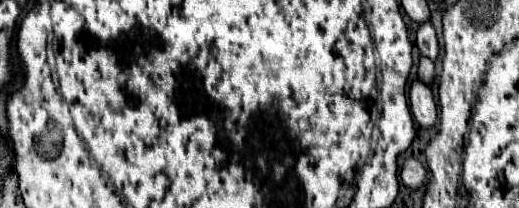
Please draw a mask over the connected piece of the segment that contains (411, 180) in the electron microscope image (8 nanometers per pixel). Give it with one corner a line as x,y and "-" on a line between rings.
406,159
404,167
402,167
402,171
400,171
402,183
404,183
406,187
410,187
410,189
422,187
426,182
427,175
427,168
425,169
425,166
422,165
420,161
416,161
416,159

